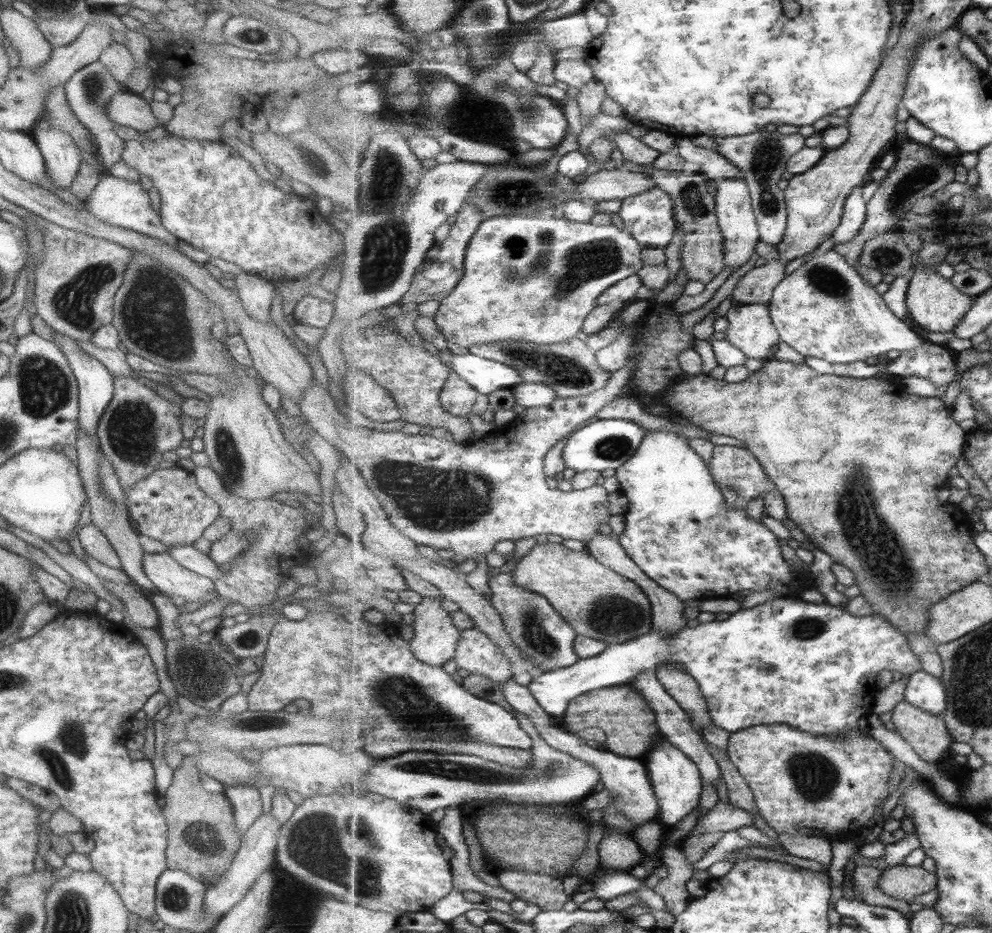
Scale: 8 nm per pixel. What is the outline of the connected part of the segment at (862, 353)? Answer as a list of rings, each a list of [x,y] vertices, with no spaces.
[[[832,247],[822,255],[806,256],[804,263],[788,274],[775,288],[769,303],[770,315],[782,340],[805,358],[823,358],[833,364],[849,364],[899,350],[902,354],[917,350],[926,343],[921,336],[887,306],[875,286],[863,280],[856,266],[848,263]]]

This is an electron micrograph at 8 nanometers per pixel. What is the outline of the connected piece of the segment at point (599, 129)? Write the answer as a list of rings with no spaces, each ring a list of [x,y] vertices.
[[[599,112],[592,119],[591,125],[582,127],[582,133],[578,136],[579,150],[583,154],[587,152],[591,154],[591,146],[597,143],[599,139],[606,138],[605,132],[607,132],[607,130],[621,129],[625,132],[629,132],[630,128],[633,128],[635,125],[637,124],[633,123],[633,121],[629,121],[624,115],[609,116],[609,114]]]

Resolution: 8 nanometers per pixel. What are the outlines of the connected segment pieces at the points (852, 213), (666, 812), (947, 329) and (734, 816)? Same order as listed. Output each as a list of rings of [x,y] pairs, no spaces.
[[[863,184],[856,186],[845,201],[845,211],[841,225],[832,236],[835,244],[853,240],[859,229],[867,222],[868,202],[863,198]]]
[[[661,735],[647,753],[645,763],[660,802],[660,820],[665,828],[673,828],[700,805],[704,778],[697,763],[676,744]]]
[[[922,242],[922,247],[918,251],[918,262],[920,263],[915,266],[914,277],[910,280],[907,295],[908,309],[913,320],[928,332],[941,332],[947,338],[951,336],[951,332],[956,330],[957,325],[961,324],[976,301],[974,296],[961,292],[951,279],[937,272],[935,266],[945,262],[949,249],[943,242],[935,244]]]
[[[719,801],[716,807],[703,815],[696,824],[695,834],[731,832],[741,826],[754,826],[752,814],[735,805]]]

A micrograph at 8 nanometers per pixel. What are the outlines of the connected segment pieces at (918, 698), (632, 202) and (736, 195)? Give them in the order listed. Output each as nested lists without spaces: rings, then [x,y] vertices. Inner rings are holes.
[[[923,670],[910,676],[905,701],[935,716],[942,716],[948,710],[948,693],[944,682]]]
[[[655,186],[645,192],[624,198],[622,201],[623,208],[618,216],[623,220],[625,229],[640,241],[643,248],[664,248],[667,250],[678,232],[673,197],[665,192],[665,189]]]
[[[743,177],[722,179],[716,187],[716,206],[718,211],[716,214],[724,234],[726,266],[733,266],[737,269],[755,254],[755,246],[760,241],[760,229],[758,228],[748,182]]]

